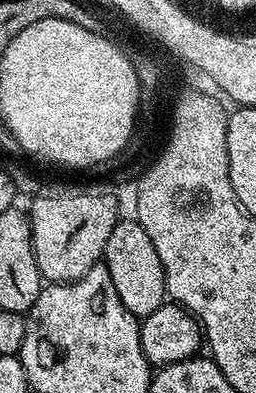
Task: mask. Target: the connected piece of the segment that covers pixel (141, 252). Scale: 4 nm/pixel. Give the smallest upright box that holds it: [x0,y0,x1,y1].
[104,220,167,319]

